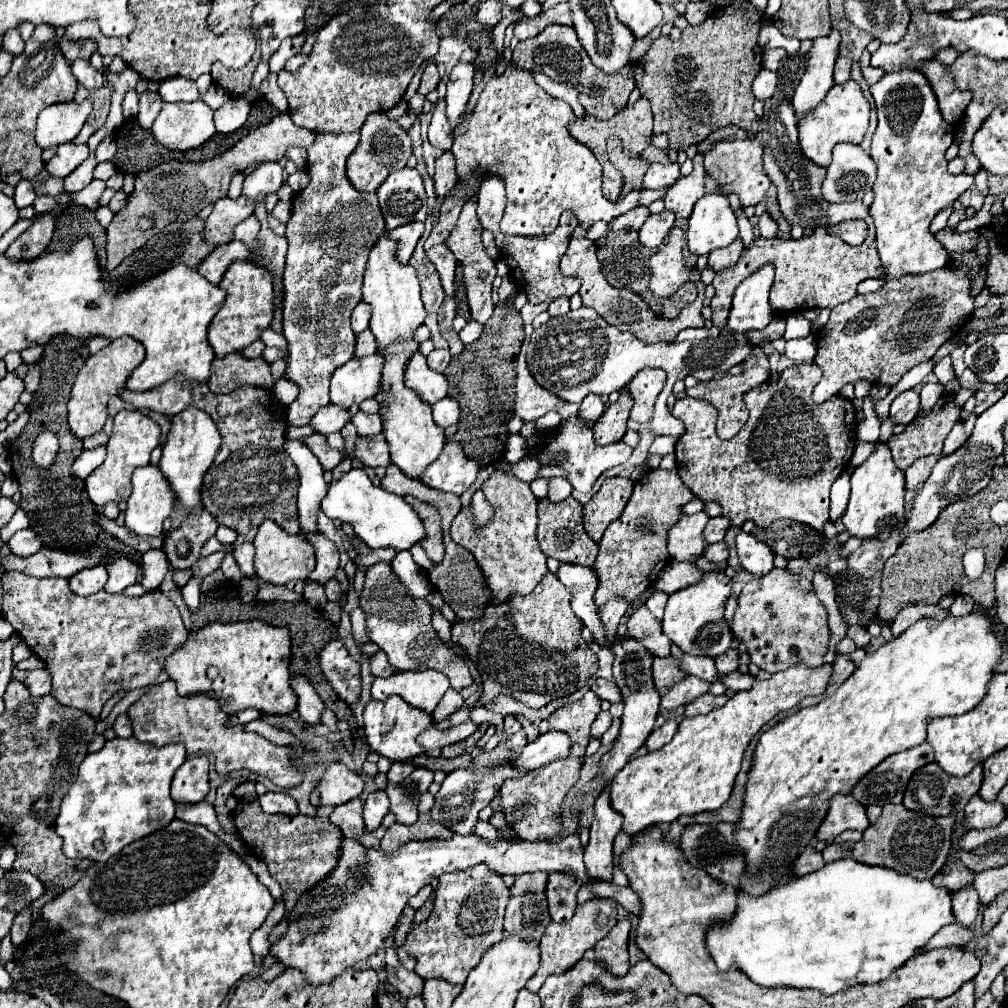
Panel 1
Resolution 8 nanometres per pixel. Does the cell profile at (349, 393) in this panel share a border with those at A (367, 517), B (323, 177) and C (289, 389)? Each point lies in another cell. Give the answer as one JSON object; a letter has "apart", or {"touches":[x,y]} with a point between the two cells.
{"A":"apart","B":{"touches":[331,375]},"C":"apart"}

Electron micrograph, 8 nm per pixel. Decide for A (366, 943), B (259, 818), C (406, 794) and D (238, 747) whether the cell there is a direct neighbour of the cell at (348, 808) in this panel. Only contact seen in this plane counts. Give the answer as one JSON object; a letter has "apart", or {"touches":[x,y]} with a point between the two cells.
{"A":{"touches":[351,838]},"B":{"touches":[337,826]},"C":"apart","D":"apart"}

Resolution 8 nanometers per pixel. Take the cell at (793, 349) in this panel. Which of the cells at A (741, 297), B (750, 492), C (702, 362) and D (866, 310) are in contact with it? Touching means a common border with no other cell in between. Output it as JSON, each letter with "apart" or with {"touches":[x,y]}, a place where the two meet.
{"A":"apart","B":{"touches":[804,362]},"C":"apart","D":{"touches":[815,348]}}

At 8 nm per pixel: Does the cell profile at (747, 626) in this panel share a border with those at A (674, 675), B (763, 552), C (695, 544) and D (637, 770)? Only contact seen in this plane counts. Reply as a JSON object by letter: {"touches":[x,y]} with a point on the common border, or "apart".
{"A":"apart","B":{"touches":[765,573]},"C":"apart","D":{"touches":[798,663]}}

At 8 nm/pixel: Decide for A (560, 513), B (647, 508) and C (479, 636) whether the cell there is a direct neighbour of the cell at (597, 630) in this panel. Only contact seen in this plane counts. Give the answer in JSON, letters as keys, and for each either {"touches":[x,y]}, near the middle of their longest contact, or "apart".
{"A":{"touches":[576,564]},"B":{"touches":[595,591]},"C":{"touches":[570,600]}}

